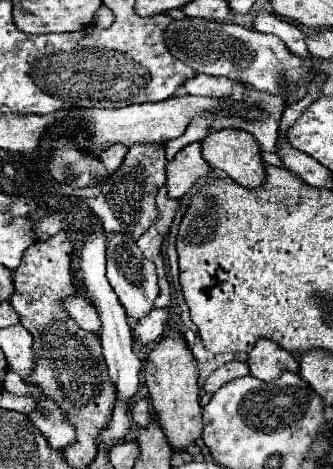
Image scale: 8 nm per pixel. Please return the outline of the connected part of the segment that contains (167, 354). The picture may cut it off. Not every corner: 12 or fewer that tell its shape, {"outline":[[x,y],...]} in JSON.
{"outline":[[166,327],[146,361],[174,451],[202,435],[198,363]]}

